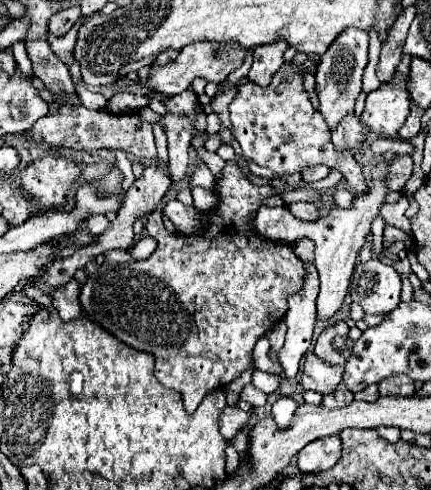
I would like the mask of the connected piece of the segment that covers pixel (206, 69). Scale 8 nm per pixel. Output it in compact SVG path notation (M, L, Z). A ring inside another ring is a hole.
M197 42L197 44L191 44L189 48L183 48L177 56L175 62L169 62L165 66L157 66L157 68L151 68L147 80L129 80L129 78L121 78L115 86L129 86L129 84L139 84L139 86L145 86L149 88L151 92L165 92L167 96L173 96L173 94L181 94L185 92L193 78L195 76L201 76L209 82L223 82L229 72L233 72L237 66L241 66L243 58L245 58L247 50L239 48L239 46L233 46L233 44L211 44L211 42Z

